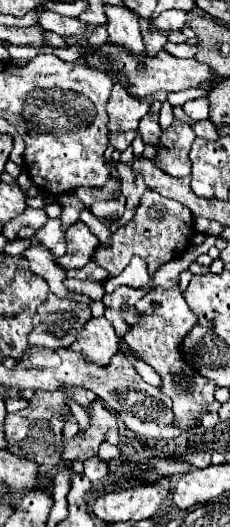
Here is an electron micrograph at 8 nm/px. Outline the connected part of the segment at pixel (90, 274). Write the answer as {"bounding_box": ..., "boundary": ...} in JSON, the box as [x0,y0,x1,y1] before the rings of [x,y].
{"bounding_box":[66,261,108,281],"boundary":[[[88,261],[82,269],[70,269],[66,271],[66,277],[70,279],[88,279],[88,281],[104,281],[108,277],[108,271],[102,269],[96,261]]]}

